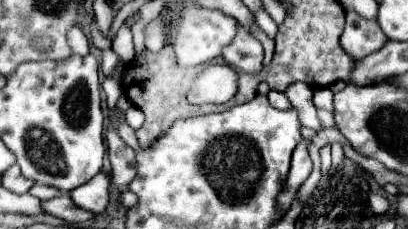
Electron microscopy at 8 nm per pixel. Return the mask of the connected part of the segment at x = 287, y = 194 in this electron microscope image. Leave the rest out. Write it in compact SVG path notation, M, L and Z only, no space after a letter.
M304 139L296 145L294 153L292 153L292 167L290 167L290 173L288 173L288 179L286 179L286 189L280 193L280 207L282 209L288 209L294 195L296 195L296 189L308 179L310 171L312 171L312 159L308 155L308 145L310 145L310 139Z

